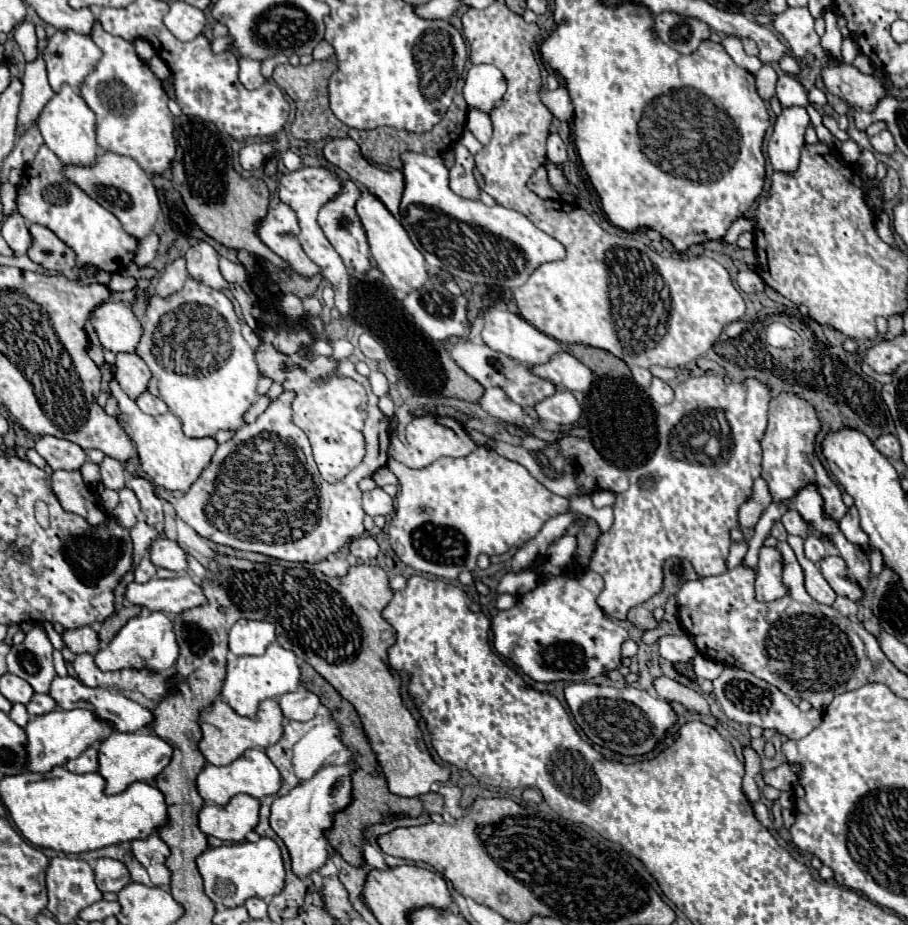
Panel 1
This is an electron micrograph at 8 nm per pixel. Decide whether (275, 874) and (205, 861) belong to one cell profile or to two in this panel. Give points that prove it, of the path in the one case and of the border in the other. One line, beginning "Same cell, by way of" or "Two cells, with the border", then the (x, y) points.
Same cell, by way of (241, 879)

